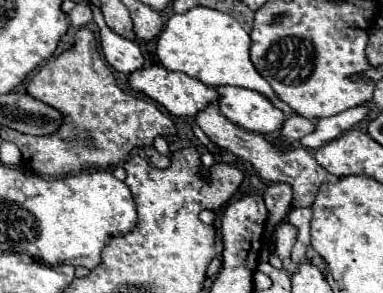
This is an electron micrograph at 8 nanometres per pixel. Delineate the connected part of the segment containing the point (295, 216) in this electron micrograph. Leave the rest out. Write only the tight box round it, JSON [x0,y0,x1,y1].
[288,207,312,245]

